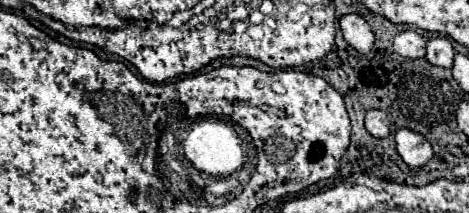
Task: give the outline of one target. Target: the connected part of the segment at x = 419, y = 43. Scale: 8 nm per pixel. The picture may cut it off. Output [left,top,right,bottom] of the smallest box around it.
[394,29,426,59]

